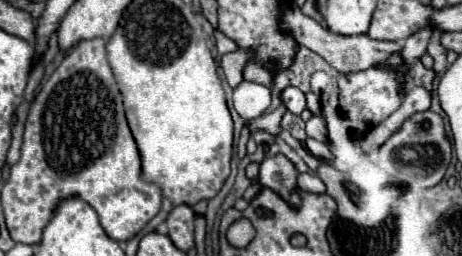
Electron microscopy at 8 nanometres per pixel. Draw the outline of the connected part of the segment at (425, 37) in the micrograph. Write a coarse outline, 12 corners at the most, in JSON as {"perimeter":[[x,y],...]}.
{"perimeter":[[434,28],[416,30],[402,48],[404,70],[426,52]]}

